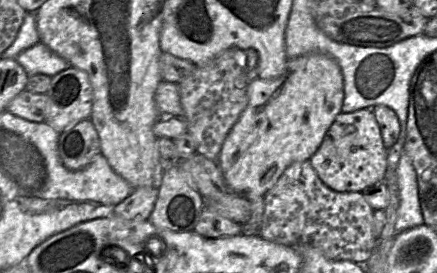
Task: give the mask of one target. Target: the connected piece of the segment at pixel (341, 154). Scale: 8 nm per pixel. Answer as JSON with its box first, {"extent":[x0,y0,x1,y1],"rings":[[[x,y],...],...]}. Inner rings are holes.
{"extent":[309,108,387,192],"rings":[[[364,108],[351,113],[339,113],[309,161],[321,181],[337,192],[363,192],[384,181],[387,149],[373,110]]]}

